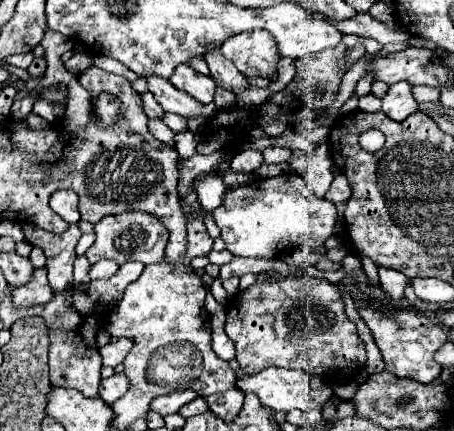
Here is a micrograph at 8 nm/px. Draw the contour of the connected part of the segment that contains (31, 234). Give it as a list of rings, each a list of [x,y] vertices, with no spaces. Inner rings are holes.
[[[24,224],[22,232],[28,244],[40,244],[46,254],[48,282],[54,291],[62,291],[72,284],[72,266],[76,260],[76,242],[82,236],[78,224],[72,224],[64,234],[48,234],[32,224]]]

